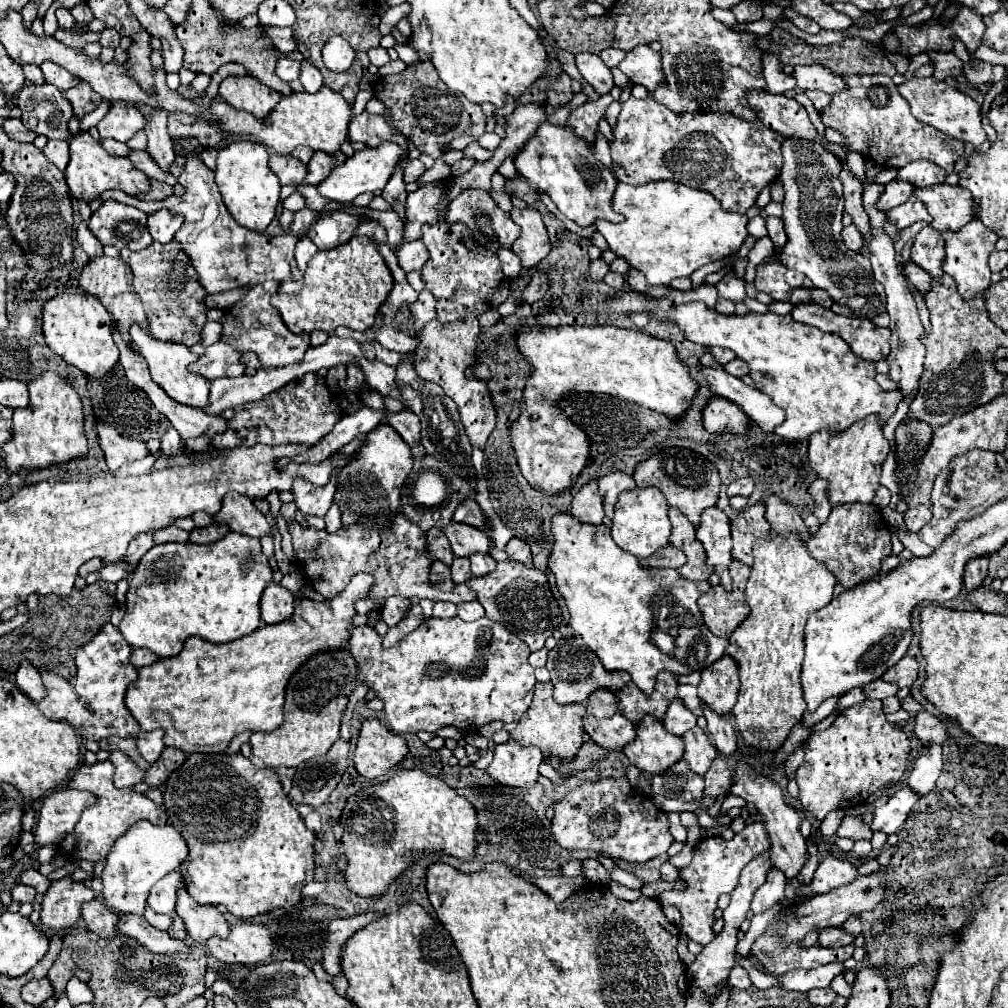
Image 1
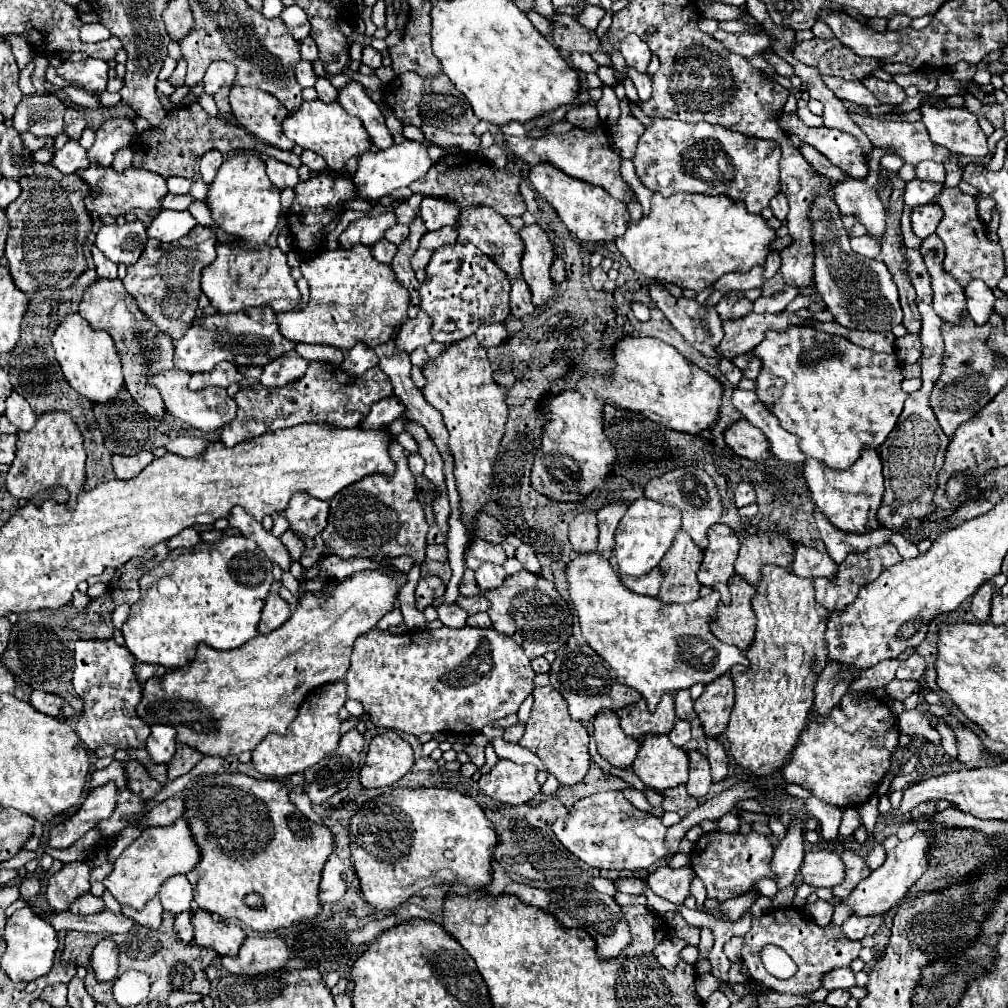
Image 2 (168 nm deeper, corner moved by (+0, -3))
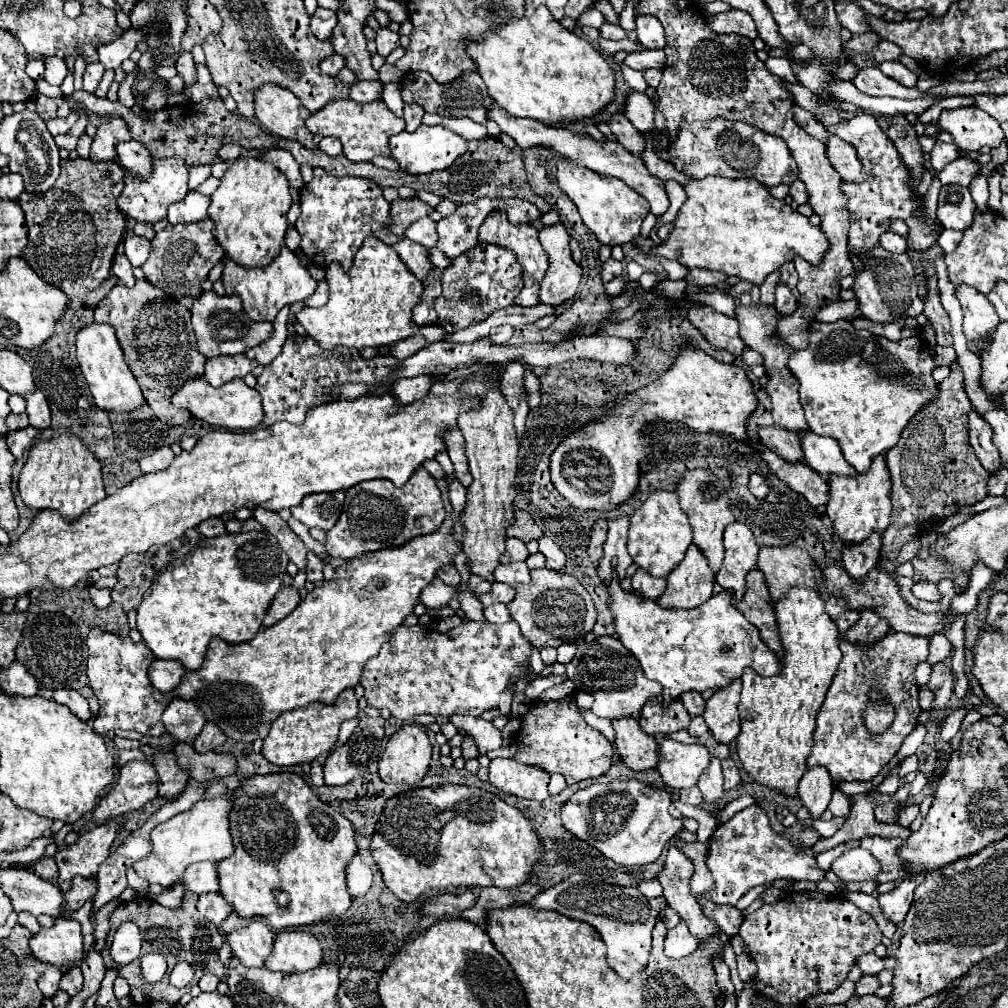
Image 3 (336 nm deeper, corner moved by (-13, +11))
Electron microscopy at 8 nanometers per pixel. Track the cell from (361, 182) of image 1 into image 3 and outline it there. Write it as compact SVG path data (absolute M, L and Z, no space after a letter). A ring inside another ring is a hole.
M421 124L413 134L401 132L391 138L391 152L399 166L411 174L429 174L433 170L449 168L459 156L467 152L467 140L443 126L425 126Z

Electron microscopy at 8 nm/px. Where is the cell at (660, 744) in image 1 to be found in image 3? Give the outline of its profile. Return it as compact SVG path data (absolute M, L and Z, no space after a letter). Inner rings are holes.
M665 738L659 744L659 774L667 788L683 790L697 784L701 772L709 766L711 754L701 744L681 744Z

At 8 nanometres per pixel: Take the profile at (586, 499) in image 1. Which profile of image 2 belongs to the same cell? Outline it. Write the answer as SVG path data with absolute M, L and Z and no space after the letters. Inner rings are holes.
M586 510L570 522L570 542L576 552L590 552L598 546L598 518L596 510Z

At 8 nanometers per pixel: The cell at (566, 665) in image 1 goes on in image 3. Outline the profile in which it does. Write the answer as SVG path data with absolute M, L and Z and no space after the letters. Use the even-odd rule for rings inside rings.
M601 636L593 642L585 642L585 640L577 642L577 654L567 664L567 676L571 682L577 684L579 690L595 698L591 706L593 714L609 720L619 720L625 716L639 718L643 704L651 696L661 694L661 686L645 678L637 658L613 636Z

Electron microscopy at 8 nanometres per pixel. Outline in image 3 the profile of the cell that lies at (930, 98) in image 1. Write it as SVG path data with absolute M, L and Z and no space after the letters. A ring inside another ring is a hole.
M979 108L943 110L939 126L947 130L961 152L979 152L981 148L999 148L1003 142L1003 130L997 120L991 120Z

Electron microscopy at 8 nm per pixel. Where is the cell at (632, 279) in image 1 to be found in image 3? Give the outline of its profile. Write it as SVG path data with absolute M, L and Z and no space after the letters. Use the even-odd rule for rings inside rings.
M709 306L687 308L687 318L715 348L723 348L733 356L741 356L743 348L747 348L739 336L739 324L735 318L715 312Z

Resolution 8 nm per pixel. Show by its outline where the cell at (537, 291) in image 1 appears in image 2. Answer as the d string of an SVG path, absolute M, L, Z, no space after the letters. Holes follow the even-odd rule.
M555 258L551 268L550 274L555 284L560 284L566 279L565 265L561 258Z

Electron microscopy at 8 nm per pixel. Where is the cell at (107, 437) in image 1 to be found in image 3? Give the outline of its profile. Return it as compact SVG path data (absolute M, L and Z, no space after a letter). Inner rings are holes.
M163 446L163 448L157 448L153 454L145 456L143 460L139 460L139 464L141 464L141 470L149 474L149 472L159 472L159 470L169 468L173 458L175 458L173 450L169 446Z

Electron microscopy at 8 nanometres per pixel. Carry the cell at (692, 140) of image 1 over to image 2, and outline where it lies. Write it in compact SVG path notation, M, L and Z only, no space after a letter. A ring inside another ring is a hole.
M652 118L652 124L644 128L644 134L638 140L632 162L634 162L640 182L652 192L660 192L664 196L670 196L676 192L724 194L732 198L734 202L744 202L750 214L760 214L768 206L768 202L774 198L774 194L780 192L780 166L778 166L780 156L782 156L782 148L774 140L744 136L740 132L728 130L718 124L714 126L708 122L686 124L680 120Z

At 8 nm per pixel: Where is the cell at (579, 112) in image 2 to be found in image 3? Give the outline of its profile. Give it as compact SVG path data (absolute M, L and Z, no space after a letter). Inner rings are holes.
M615 114L611 118L611 122L609 122L609 128L613 130L613 134L617 136L619 144L625 150L629 150L635 156L643 154L643 150L645 150L645 136L639 130L635 130L635 126L625 116Z

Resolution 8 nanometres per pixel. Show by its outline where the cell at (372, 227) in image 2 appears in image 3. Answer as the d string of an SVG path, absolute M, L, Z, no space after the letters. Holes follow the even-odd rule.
M399 198L391 204L391 220L393 220L391 230L401 236L411 222L415 222L423 216L429 216L431 212L433 212L433 208L419 198L413 198L413 200L401 200Z

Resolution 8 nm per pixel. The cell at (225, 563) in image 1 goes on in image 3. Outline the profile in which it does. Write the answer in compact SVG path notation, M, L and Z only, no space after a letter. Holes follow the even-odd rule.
M243 532L203 538L199 546L185 556L181 566L165 568L145 592L143 602L137 608L137 628L143 634L143 642L157 658L179 660L187 670L199 670L211 638L221 638L229 644L241 644L259 632L265 612L281 588L287 564L287 554L279 548L279 542L269 532Z

